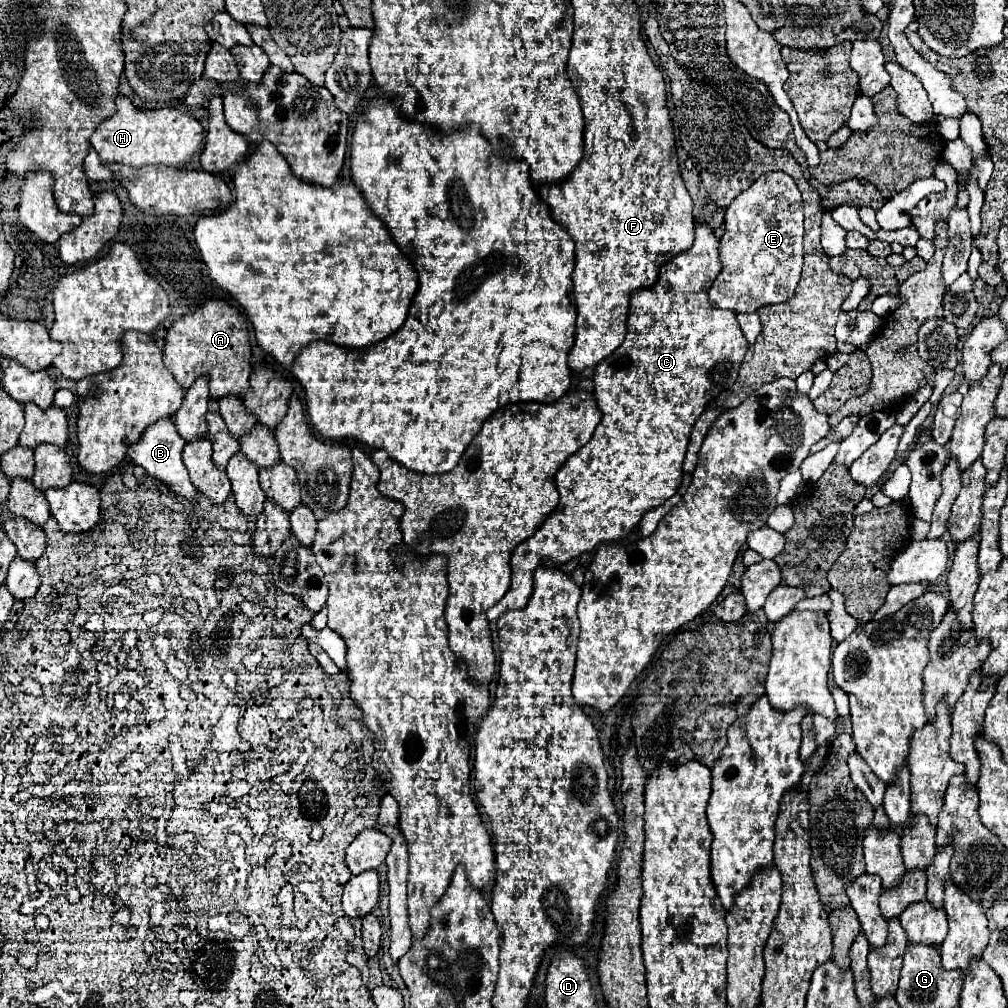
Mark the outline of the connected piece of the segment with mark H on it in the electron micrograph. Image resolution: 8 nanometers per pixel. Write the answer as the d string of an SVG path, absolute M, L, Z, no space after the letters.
M117 98L117 112L103 120L91 134L91 144L103 162L119 162L129 166L165 164L165 166L185 166L197 152L203 140L201 124L183 110L177 108L157 108L139 110L129 100Z

